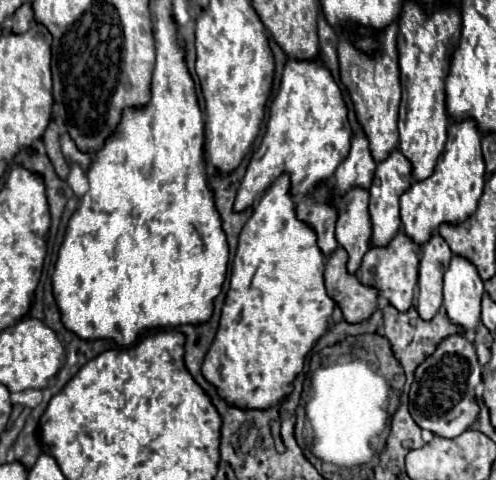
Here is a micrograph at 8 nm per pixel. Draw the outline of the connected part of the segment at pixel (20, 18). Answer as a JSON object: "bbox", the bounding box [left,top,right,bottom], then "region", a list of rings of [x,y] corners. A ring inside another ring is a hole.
{"bbox":[12,4,34,34],"region":[[[22,4],[22,6],[14,12],[14,16],[12,16],[12,32],[22,34],[22,32],[30,30],[32,20],[34,20],[34,14],[32,14],[30,4]]]}

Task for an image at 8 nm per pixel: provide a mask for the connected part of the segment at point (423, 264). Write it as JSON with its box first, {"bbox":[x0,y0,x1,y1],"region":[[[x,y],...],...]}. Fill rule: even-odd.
{"bbox":[416,234,452,320],"region":[[[438,234],[422,246],[416,298],[416,310],[422,320],[432,320],[442,306],[442,276],[450,264],[450,258],[452,252]]]}

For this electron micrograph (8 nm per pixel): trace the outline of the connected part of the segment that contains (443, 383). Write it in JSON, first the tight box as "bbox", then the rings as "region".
{"bbox":[410,334,480,438],"region":[[[464,334],[444,338],[436,352],[416,368],[416,380],[410,388],[410,414],[414,422],[444,438],[460,436],[478,418],[478,404],[474,398],[478,382],[480,366],[474,344]]]}

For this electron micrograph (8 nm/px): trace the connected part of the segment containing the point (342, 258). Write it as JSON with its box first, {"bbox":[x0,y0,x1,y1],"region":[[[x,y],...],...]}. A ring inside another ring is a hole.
{"bbox":[324,248,378,324],"region":[[[338,248],[328,260],[324,270],[324,284],[328,296],[340,306],[342,316],[348,324],[358,324],[368,320],[376,310],[378,292],[374,288],[362,286],[354,274],[346,270],[348,254],[344,248]]]}

